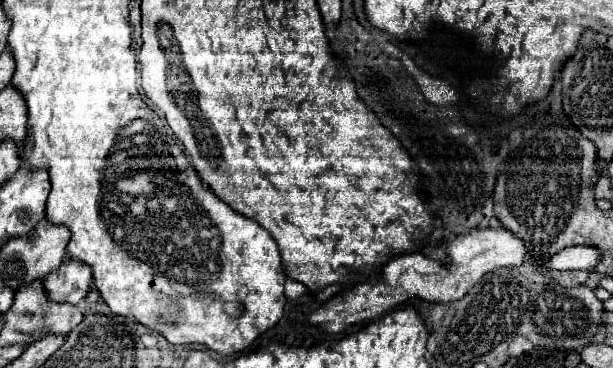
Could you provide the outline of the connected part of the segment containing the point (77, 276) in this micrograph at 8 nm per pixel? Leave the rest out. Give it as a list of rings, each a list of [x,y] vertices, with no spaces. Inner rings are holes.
[[[75,259],[63,263],[59,269],[55,269],[55,273],[49,273],[49,277],[43,281],[47,299],[71,305],[77,305],[87,295],[89,285],[91,285],[91,267]]]

